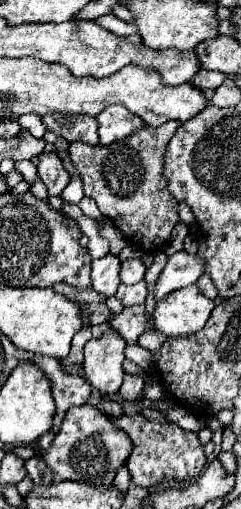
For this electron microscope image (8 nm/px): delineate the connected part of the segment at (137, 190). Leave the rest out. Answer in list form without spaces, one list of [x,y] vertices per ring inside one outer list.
[[[169,121],[161,127],[143,125],[137,133],[113,145],[71,143],[69,157],[81,175],[85,195],[91,197],[99,211],[107,215],[125,239],[145,251],[159,251],[167,245],[171,231],[179,223],[179,203],[167,191],[167,181],[161,175],[163,151],[177,131],[179,123]]]

